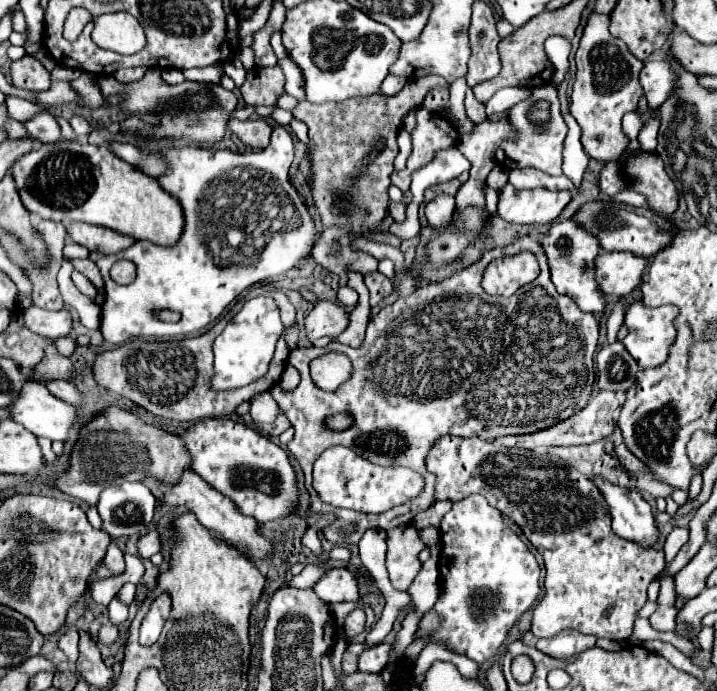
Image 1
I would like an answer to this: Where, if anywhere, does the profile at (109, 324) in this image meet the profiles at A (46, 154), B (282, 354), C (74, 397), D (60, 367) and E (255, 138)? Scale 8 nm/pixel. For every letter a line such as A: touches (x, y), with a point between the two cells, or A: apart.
A: touches (180, 211)
B: touches (198, 332)
C: apart
D: apart
E: touches (268, 144)

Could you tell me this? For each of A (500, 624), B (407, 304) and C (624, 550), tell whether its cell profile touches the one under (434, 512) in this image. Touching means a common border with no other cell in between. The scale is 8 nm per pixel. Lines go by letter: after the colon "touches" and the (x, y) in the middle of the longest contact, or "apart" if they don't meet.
A: touches (444, 514)
B: touches (422, 511)
C: touches (444, 500)

